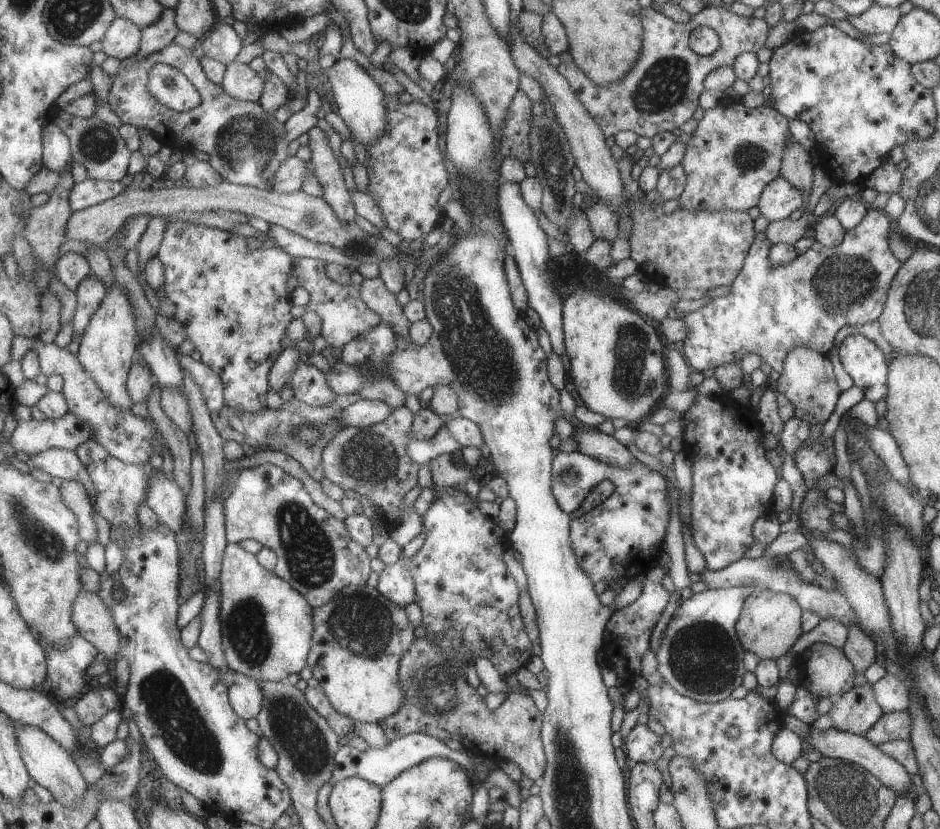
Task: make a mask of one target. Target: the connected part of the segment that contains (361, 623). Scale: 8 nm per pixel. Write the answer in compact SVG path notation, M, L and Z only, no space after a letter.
M368 585L346 586L343 587L329 602L326 602L323 606L314 608L314 625L316 626L316 629L314 630L312 651L308 656L308 664L314 672L314 677L321 682L321 686L324 686L325 694L328 697L328 701L332 703L332 706L342 715L348 716L349 718L352 718L353 721L359 723L378 723L383 721L384 718L387 718L389 715L399 711L405 700L404 692L402 691L398 677L399 661L401 660L402 654L414 641L414 629L409 621L407 621L405 609L392 603L389 599L386 599L375 587L370 587Z

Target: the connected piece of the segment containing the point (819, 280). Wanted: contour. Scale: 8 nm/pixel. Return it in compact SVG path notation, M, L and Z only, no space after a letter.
M869 209L857 226L845 231L837 246L826 247L814 240L803 254L780 265L770 263L768 254L772 243L766 239L754 239L726 296L717 297L694 312L683 313L677 310L680 314L678 318L685 321L689 329L683 340L686 363L692 371L700 372L727 363L738 365L746 354L753 353L770 370L780 374L785 355L795 346L827 354L839 328L870 323L881 314L890 282L901 266L887 245L887 233L892 228L893 221L885 212Z

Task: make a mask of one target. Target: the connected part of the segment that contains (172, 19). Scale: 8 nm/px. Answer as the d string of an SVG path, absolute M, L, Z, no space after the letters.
M166 9L161 22L147 27L143 33L140 52L133 56L135 61L147 59L156 52L167 48L179 34L180 28L176 21L176 10Z

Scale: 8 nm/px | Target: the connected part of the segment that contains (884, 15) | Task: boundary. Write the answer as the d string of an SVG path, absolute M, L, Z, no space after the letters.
M873 3L856 15L846 15L846 20L862 34L890 33L901 16L897 7L880 7Z

